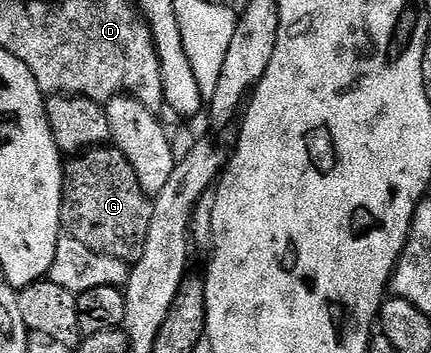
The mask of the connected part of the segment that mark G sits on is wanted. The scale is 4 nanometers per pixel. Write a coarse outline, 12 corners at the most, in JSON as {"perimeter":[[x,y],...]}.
{"perimeter":[[100,145],[62,174],[62,227],[137,263],[153,214],[132,163]]}

